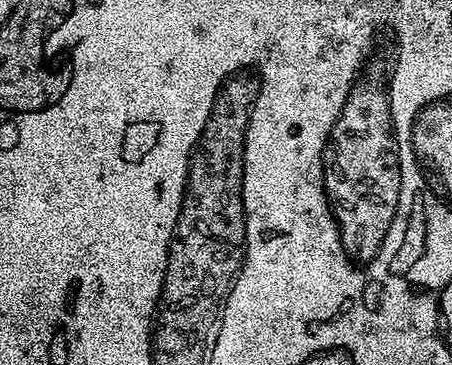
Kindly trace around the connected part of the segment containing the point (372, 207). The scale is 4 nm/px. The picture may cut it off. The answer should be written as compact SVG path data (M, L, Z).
M359 83L347 95L343 112L334 116L331 124L335 164L326 168L323 188L327 190L327 202L331 204L331 214L339 224L339 236L345 253L356 264L366 265L381 249L387 236L389 225L395 216L401 193L401 173L399 172L399 142L395 139L395 128L391 117L391 101L386 90L375 83Z

